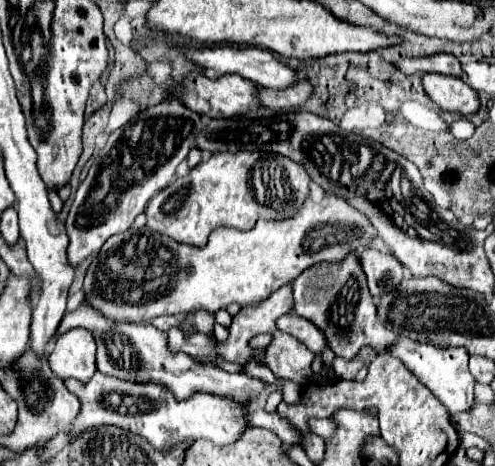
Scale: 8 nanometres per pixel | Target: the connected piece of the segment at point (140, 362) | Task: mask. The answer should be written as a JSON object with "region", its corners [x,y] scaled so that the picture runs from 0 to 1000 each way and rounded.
{"region":[[[166,646],[149,667],[125,680],[125,697],[117,702],[113,719],[125,719],[154,702],[182,706],[182,715],[190,715],[190,732],[198,740],[198,796],[202,800],[226,805],[238,813],[279,818],[279,822],[291,822],[291,818],[327,822],[339,835],[347,835],[360,861],[384,852],[392,839],[412,839],[412,843],[436,843],[436,848],[465,848],[473,861],[501,865],[533,830],[525,813],[513,813],[497,800],[457,800],[424,783],[400,783],[376,758],[347,762],[339,749],[335,719],[311,706],[307,697],[263,693],[263,689],[222,689],[206,672],[194,672],[190,659],[174,655],[174,646]]]}

